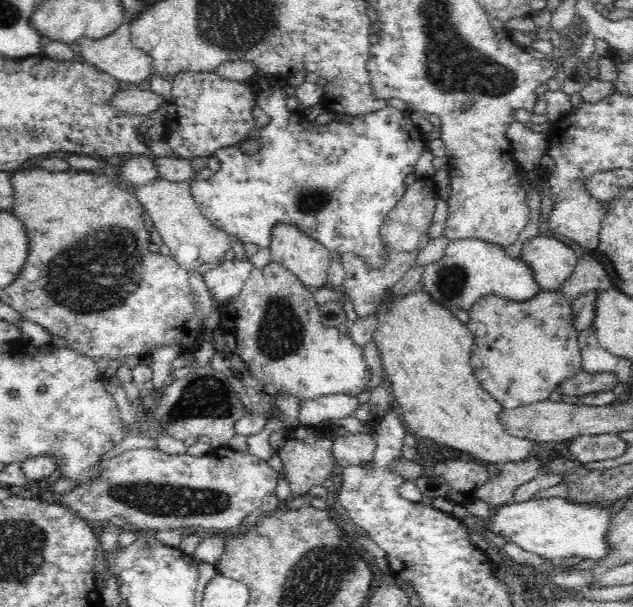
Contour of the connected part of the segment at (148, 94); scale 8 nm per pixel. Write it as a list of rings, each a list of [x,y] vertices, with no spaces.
[[[128,86],[126,90],[114,94],[112,103],[120,113],[147,115],[157,110],[162,104],[168,104],[168,101],[155,92],[140,90],[137,86]]]

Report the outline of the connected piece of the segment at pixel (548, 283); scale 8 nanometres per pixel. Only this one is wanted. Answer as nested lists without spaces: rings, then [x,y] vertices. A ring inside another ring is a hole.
[[[539,234],[522,241],[522,263],[532,269],[539,292],[556,291],[574,272],[579,259],[567,241]]]

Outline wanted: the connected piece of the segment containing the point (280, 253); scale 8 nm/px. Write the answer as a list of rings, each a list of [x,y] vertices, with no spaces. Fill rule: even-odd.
[[[278,224],[272,230],[269,248],[272,261],[278,262],[282,267],[295,274],[307,287],[315,289],[325,286],[333,255],[323,244],[302,233],[296,226]]]

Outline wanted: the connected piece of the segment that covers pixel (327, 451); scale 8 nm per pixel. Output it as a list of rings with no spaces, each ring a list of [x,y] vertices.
[[[306,426],[294,427],[286,430],[286,442],[281,449],[276,450],[280,457],[282,467],[289,480],[289,489],[294,497],[307,495],[312,486],[323,486],[329,484],[336,459],[332,457],[332,444],[334,438],[344,436],[347,431],[343,427],[332,427],[327,429],[315,428],[313,431],[307,430]]]

